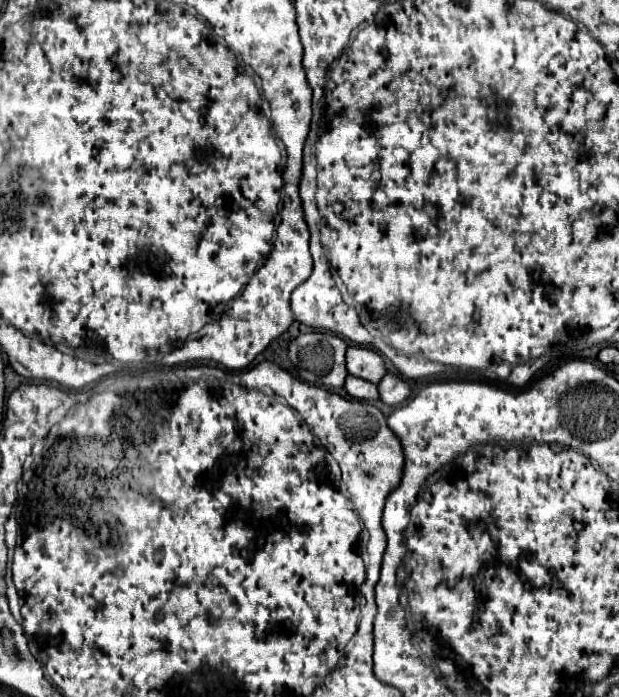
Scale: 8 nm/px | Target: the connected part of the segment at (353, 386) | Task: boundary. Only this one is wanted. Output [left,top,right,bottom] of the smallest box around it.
[346,376,378,400]

